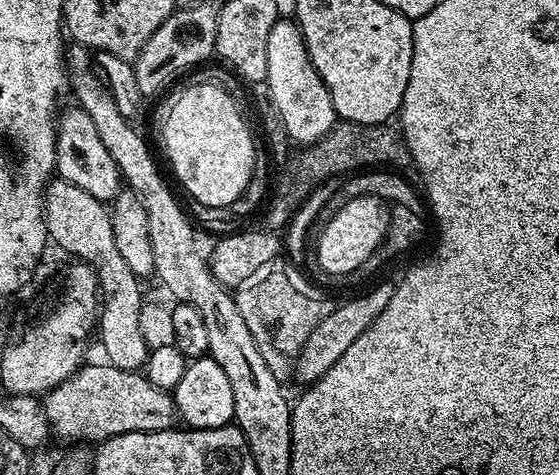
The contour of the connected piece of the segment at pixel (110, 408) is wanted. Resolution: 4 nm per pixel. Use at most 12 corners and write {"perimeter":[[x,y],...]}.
{"perimeter":[[84,364],[42,399],[51,434],[98,444],[170,430],[146,373]]}

